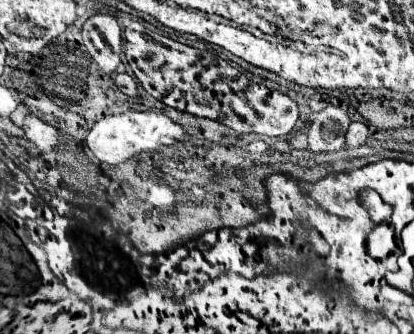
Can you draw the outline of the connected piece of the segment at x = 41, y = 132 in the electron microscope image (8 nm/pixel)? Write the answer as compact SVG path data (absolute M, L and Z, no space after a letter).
M28 114L24 118L24 124L22 124L22 130L24 130L24 136L26 140L38 150L38 154L48 154L50 150L58 148L58 134L56 134L56 128L46 124L44 120L36 118L34 114Z

